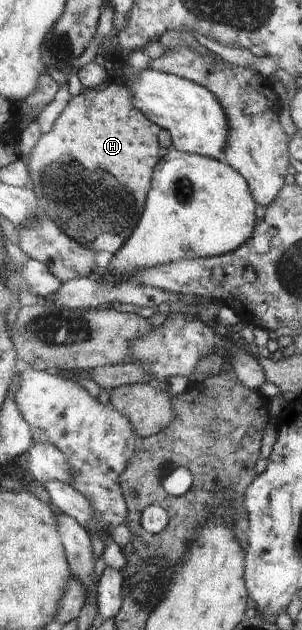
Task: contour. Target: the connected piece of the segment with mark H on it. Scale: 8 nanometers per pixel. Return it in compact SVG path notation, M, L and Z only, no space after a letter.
M126 85L83 88L79 95L72 96L51 130L40 136L26 161L39 209L70 239L78 241L86 249L115 254L128 241L144 211L154 167L161 158L160 130L132 105L131 93Z

